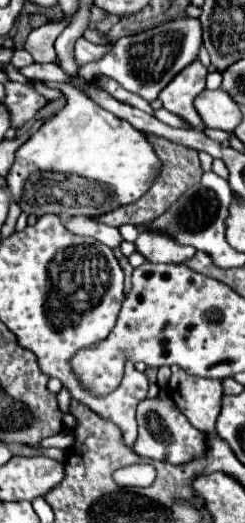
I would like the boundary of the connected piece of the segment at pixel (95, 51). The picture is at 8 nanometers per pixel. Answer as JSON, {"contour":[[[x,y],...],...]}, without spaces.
{"contour":[[[80,37],[75,43],[74,58],[80,66],[84,66],[86,62],[100,60],[108,50],[110,50],[110,46],[98,46],[98,44],[92,44],[86,38]]]}

